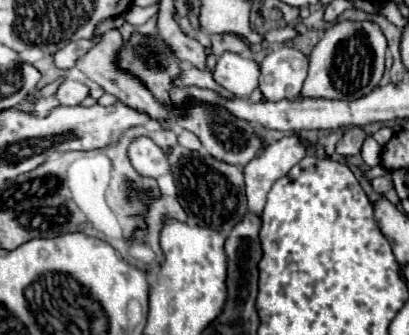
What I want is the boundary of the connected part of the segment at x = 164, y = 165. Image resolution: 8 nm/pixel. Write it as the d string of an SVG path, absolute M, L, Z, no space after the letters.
M150 138L134 140L128 148L128 158L140 176L160 178L170 174L170 162L166 154Z

